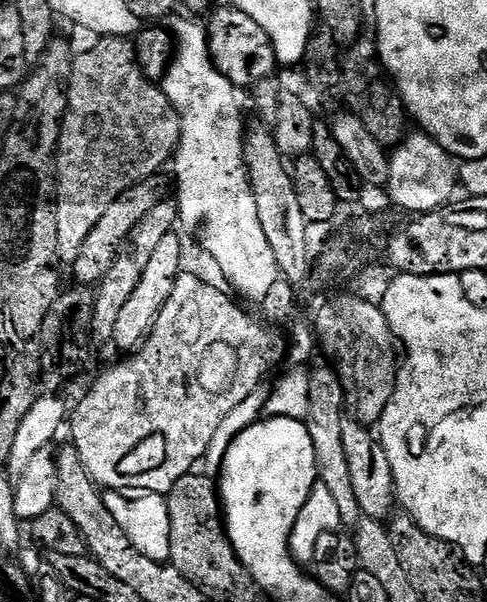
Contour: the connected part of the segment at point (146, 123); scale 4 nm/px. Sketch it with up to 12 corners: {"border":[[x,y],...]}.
{"border":[[106,35],[76,56],[57,142],[58,260],[158,174],[181,118]]}

